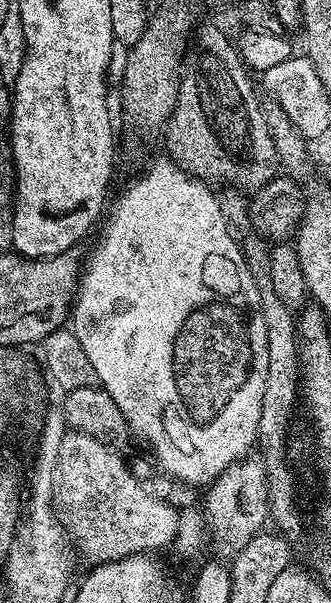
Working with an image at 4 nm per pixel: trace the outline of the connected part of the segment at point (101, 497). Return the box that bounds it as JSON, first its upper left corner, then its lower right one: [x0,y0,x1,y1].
[54,430,179,566]

